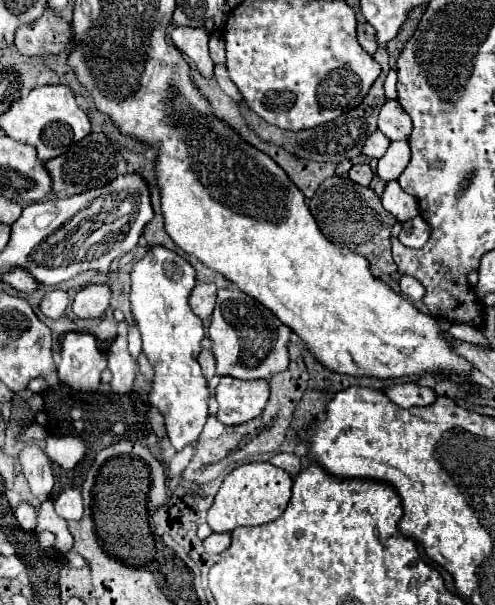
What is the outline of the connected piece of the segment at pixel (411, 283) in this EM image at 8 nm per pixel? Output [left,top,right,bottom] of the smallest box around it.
[400,275,426,301]

